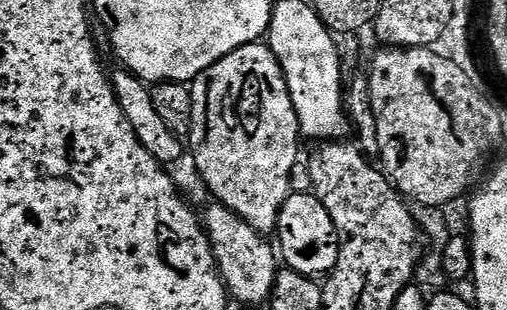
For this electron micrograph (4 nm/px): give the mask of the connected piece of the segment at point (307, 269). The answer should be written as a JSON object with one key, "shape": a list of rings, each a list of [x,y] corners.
{"shape":[[[296,192],[288,196],[279,215],[277,252],[288,269],[312,278],[326,278],[339,261],[339,235],[329,210],[311,192]]]}

